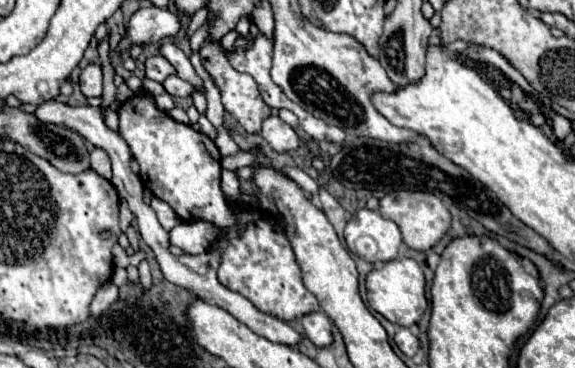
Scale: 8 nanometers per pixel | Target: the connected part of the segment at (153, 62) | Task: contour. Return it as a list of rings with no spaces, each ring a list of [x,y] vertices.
[[[156,54],[156,56],[150,56],[146,60],[146,76],[150,80],[156,80],[156,82],[164,82],[166,76],[174,74],[174,68],[170,66],[170,62],[162,56],[162,54]]]

